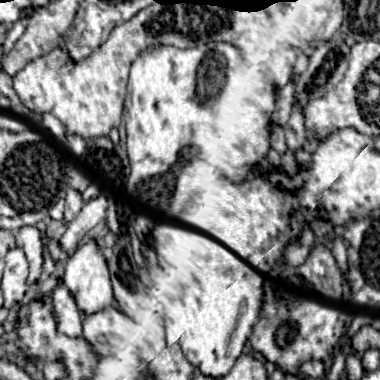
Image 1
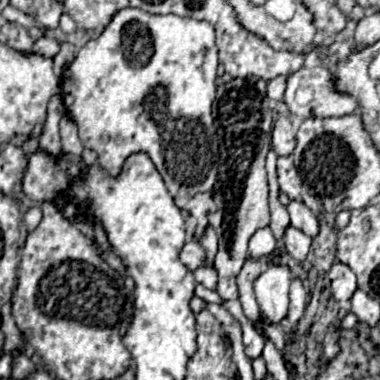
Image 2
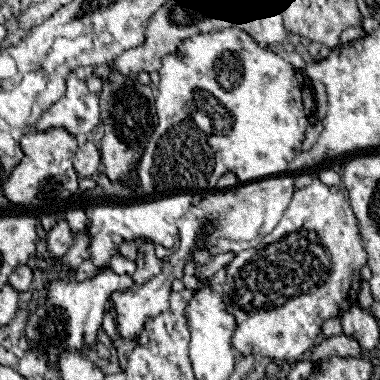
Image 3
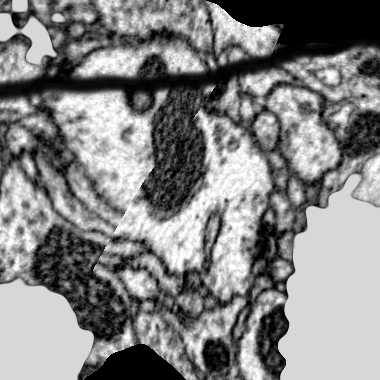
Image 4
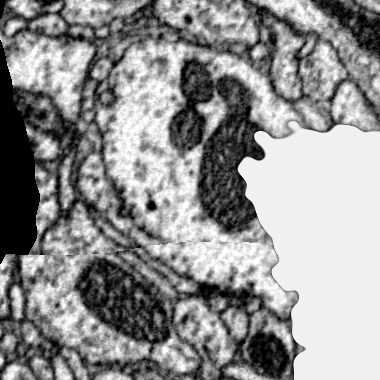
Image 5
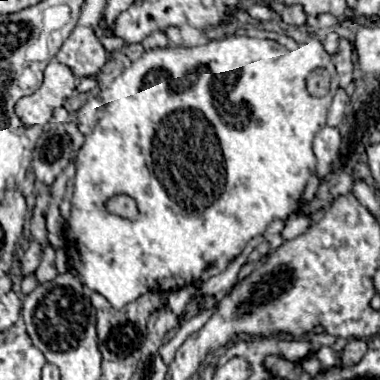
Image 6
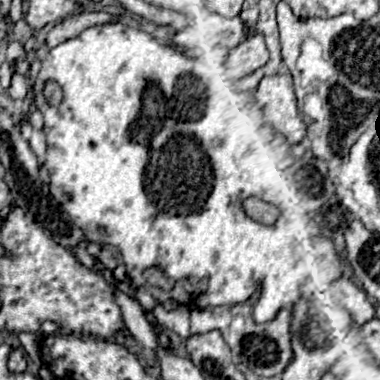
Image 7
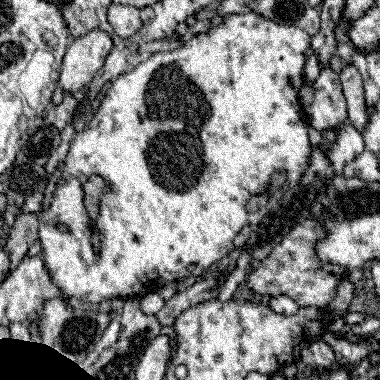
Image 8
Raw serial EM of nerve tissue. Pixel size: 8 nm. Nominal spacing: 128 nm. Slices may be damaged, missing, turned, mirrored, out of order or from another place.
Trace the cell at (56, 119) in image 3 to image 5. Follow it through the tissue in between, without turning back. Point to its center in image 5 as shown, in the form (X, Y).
(319, 71)

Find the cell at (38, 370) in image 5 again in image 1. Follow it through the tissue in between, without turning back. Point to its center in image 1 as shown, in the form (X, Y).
(367, 337)

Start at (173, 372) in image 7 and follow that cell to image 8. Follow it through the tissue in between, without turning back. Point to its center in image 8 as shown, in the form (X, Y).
(154, 364)

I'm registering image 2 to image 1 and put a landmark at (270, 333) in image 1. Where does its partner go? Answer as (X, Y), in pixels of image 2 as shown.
(105, 351)

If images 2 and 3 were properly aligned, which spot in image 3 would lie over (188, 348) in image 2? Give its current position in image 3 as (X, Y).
(181, 326)

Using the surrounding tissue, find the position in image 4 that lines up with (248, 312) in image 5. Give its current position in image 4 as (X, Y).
(196, 315)

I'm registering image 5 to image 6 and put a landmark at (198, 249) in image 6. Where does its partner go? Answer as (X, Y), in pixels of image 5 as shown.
(197, 264)

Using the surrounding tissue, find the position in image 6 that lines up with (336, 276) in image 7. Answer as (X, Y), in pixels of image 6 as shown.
(32, 257)

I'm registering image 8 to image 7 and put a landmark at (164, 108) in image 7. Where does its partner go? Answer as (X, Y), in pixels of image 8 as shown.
(186, 86)

